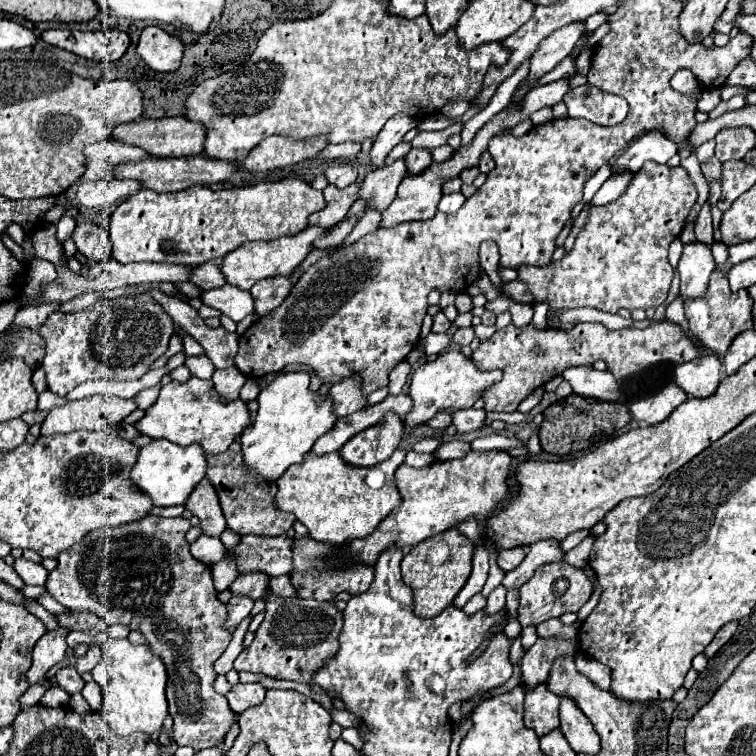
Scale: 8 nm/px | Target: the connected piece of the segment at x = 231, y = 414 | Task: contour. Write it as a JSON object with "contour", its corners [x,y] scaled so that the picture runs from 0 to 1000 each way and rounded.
{"contour":[[[251,499],[246,507],[225,504],[212,515],[209,530],[193,541],[190,552],[180,560],[180,567],[201,581],[222,581],[233,589],[262,586],[272,602],[294,599],[304,586],[331,562],[331,546],[320,528],[299,530],[283,517],[280,504]]]}

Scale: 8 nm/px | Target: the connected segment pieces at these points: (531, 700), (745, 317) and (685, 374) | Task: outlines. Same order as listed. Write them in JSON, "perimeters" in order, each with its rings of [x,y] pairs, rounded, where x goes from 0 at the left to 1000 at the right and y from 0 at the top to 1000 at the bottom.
{"perimeters":[[[[712,906],[706,914],[696,917],[693,925],[693,956],[698,964],[709,967],[712,975],[741,962],[741,922],[728,917],[722,906]]],[[[944,358],[934,390],[926,396],[910,396],[905,401],[905,411],[913,427],[913,440],[923,446],[923,451],[931,459],[942,462],[947,470],[958,470],[976,440],[995,435],[995,403],[997,398],[987,382],[979,382],[974,388],[966,385],[963,369],[955,366],[950,358]]],[[[944,470],[923,472],[913,480],[902,480],[892,491],[892,504],[913,522],[913,525],[939,525],[952,509],[952,475]]]]}

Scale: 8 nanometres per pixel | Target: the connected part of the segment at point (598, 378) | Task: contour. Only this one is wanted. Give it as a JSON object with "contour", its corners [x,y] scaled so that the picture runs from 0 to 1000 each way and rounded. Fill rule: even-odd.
{"contour":[[[757,485],[743,493],[743,499],[757,509],[762,522],[786,525],[794,530],[820,530],[823,517],[817,504],[807,491],[788,491],[783,485]]]}

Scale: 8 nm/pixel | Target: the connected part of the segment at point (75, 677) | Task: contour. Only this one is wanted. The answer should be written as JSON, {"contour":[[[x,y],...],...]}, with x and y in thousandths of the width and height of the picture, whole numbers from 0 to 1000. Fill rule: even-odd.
{"contour":[[[82,882],[82,885],[74,890],[74,901],[77,901],[77,906],[79,906],[87,917],[93,917],[93,919],[106,917],[108,909],[111,909],[111,901],[108,901],[106,890],[103,890],[98,882]]]}

